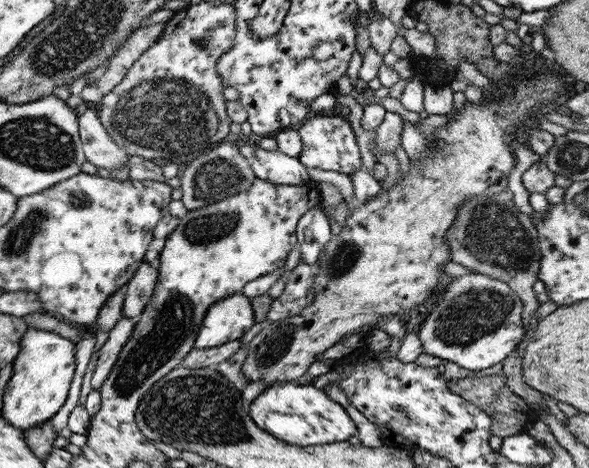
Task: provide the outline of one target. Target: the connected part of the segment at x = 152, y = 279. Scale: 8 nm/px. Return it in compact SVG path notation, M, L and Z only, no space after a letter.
M144 261L125 285L123 318L137 319L151 302L158 278L158 267Z

